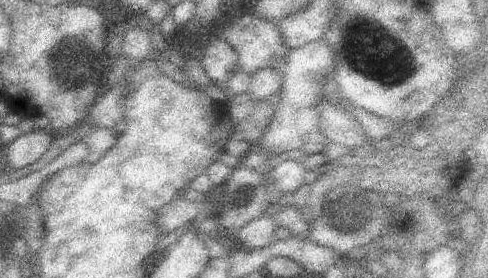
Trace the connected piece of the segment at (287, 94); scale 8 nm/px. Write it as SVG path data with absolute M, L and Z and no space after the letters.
M316 40L289 51L287 61L281 68L280 102L258 146L273 151L273 154L288 151L322 154L326 138L316 126L319 114L312 108L320 102L320 86L324 84L324 74L328 72L334 72L334 54L326 40Z

